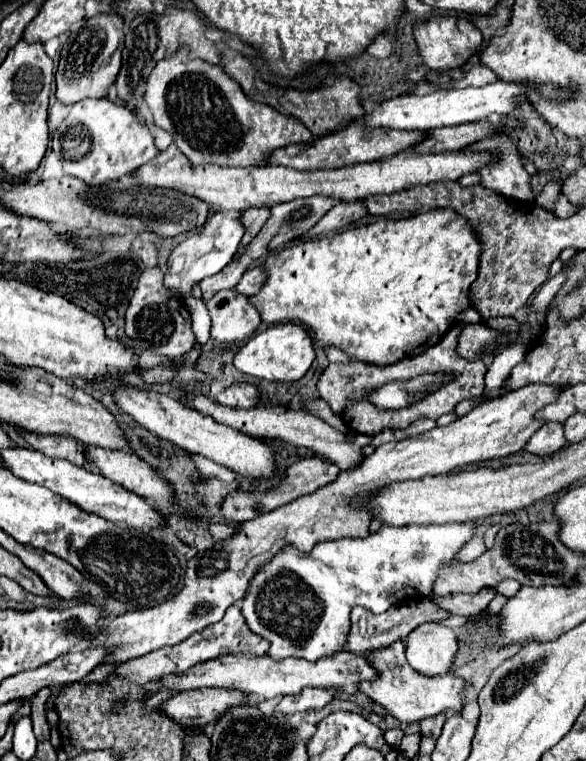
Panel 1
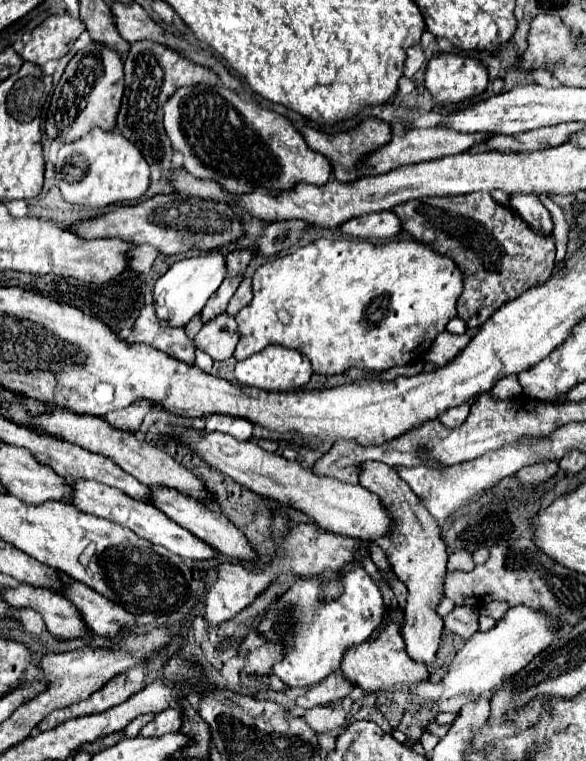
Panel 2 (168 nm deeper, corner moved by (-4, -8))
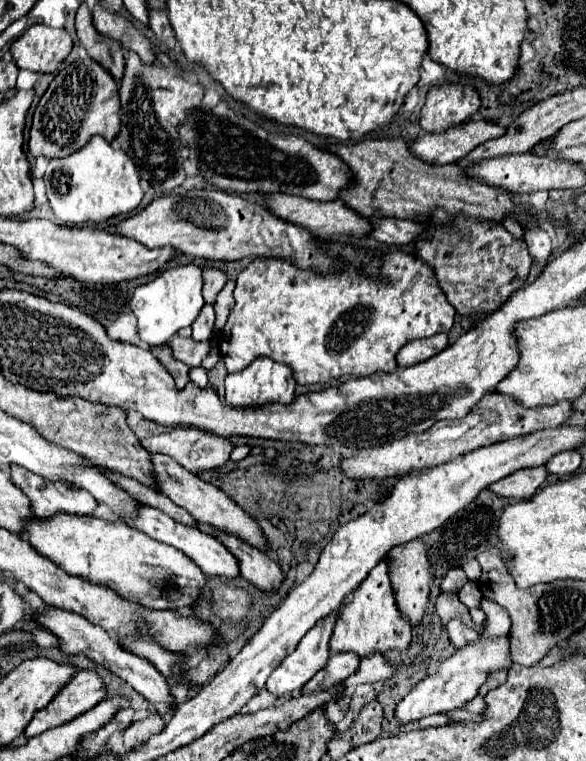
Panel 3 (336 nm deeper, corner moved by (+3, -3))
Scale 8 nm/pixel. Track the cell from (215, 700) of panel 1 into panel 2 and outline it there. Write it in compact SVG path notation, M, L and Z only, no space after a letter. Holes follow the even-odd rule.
M170 707L162 713L158 713L154 717L154 721L150 721L140 735L142 737L156 737L156 735L166 735L166 733L178 733L182 725L182 709L180 707Z

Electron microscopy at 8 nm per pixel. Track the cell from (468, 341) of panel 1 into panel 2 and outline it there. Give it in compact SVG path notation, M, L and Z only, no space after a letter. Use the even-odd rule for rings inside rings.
M440 333L440 337L436 337L436 341L432 343L428 355L426 355L426 361L434 363L434 365L448 365L454 357L458 357L464 347L468 345L472 337L470 335L454 335L454 333Z

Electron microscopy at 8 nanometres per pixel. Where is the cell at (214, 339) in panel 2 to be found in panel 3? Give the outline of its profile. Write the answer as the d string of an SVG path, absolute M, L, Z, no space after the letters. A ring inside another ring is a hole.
M175 336L173 340L169 340L169 348L171 348L171 354L175 360L181 360L185 362L189 368L195 368L203 362L203 358L209 354L209 340L207 342L195 342L193 338L181 338L181 336Z

